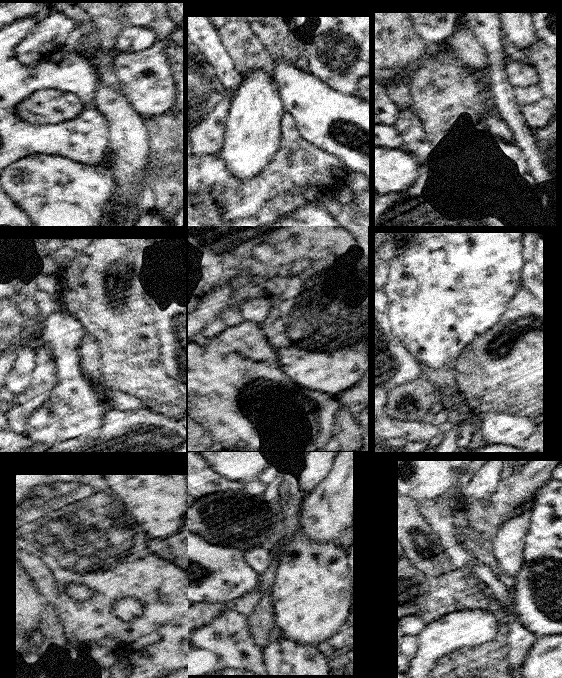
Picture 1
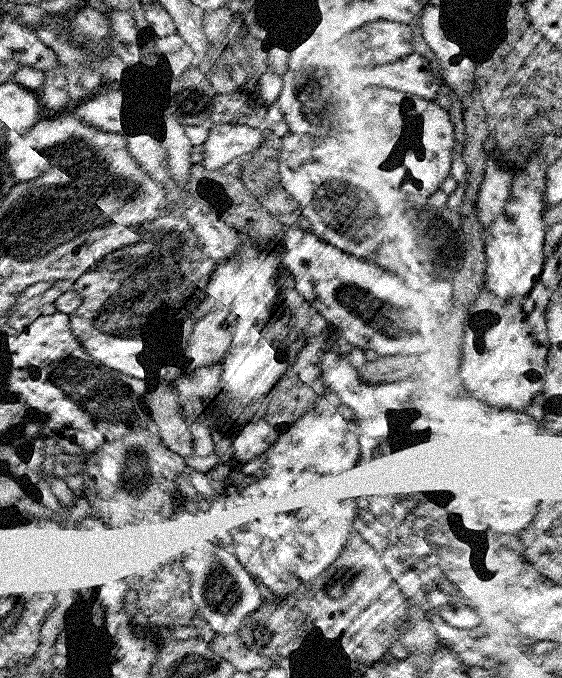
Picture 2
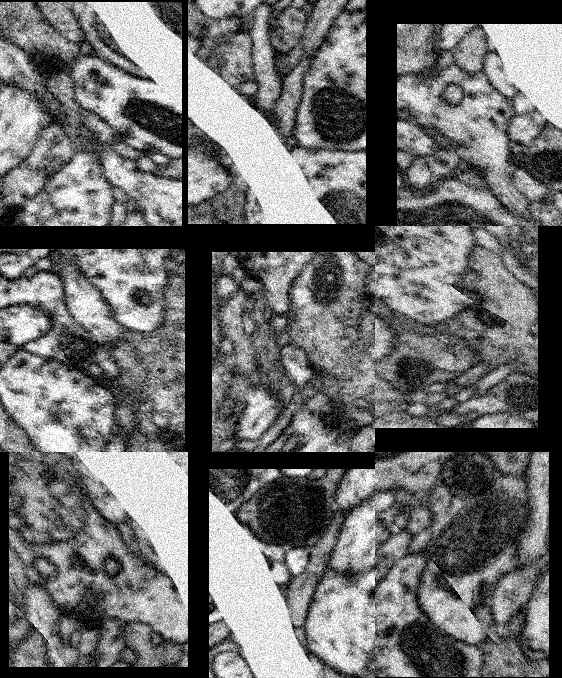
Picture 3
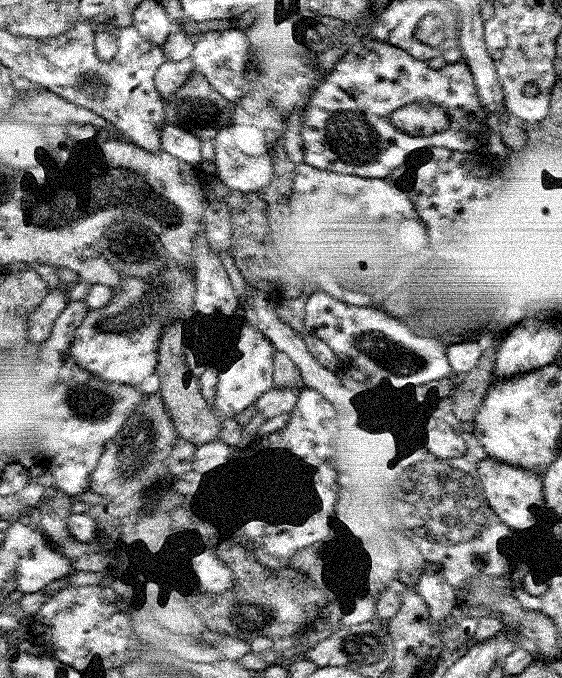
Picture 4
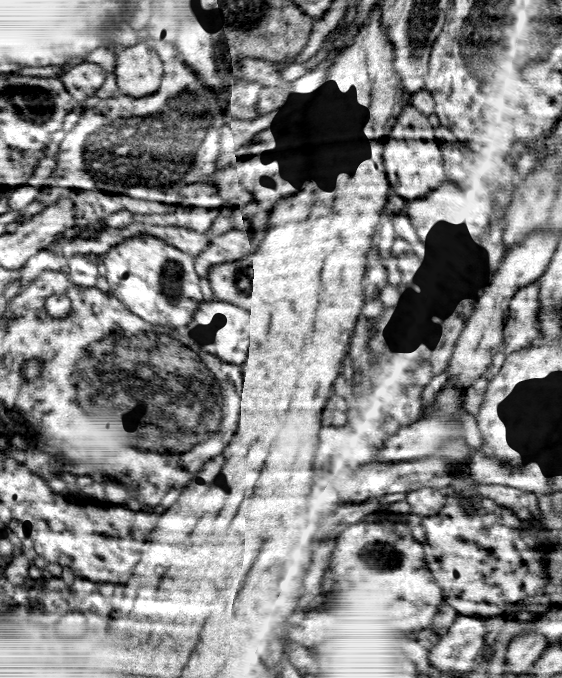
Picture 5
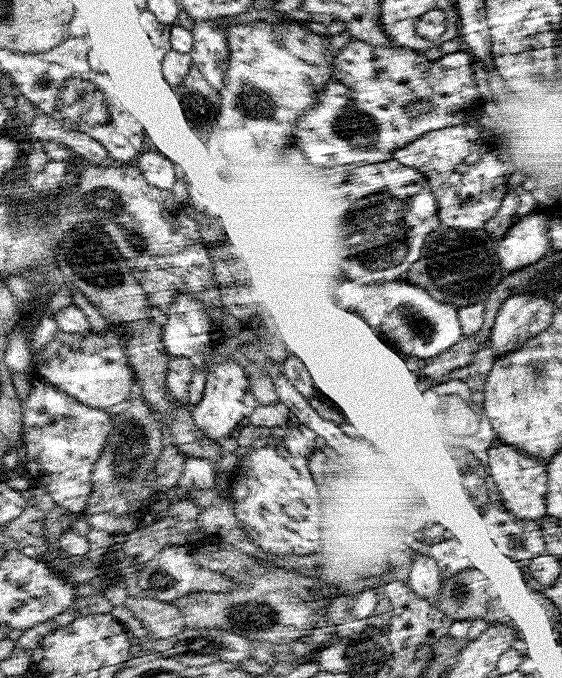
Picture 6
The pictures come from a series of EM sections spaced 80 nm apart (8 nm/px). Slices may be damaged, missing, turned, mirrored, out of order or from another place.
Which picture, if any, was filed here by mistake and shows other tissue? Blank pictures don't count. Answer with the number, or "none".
5

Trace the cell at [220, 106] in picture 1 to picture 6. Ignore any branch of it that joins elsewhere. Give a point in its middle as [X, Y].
[181, 370]

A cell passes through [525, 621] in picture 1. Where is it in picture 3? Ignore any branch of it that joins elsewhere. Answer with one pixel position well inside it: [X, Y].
[335, 115]

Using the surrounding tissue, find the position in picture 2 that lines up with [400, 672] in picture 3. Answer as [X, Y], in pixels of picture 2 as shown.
[56, 401]

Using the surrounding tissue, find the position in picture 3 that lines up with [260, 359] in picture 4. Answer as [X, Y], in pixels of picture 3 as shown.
[21, 132]

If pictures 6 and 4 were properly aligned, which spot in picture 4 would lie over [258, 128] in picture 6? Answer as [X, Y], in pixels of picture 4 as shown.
[268, 126]

